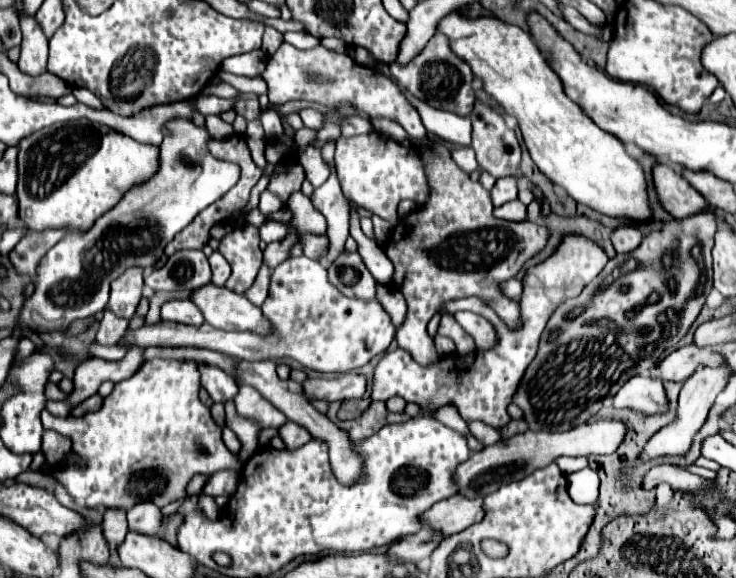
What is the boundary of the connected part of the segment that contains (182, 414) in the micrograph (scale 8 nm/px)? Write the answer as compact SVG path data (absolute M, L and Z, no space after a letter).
M153 359L153 361L145 361L137 369L135 375L131 375L129 379L125 379L125 381L121 381L121 383L115 385L115 389L111 391L111 395L103 399L103 405L101 405L99 411L87 413L83 417L71 417L71 415L67 415L67 417L55 417L49 411L41 413L41 421L43 421L45 429L51 429L51 431L55 431L55 433L59 433L63 437L69 437L71 443L73 443L71 453L73 453L75 459L71 459L69 463L53 467L51 475L67 489L67 493L73 497L75 503L79 503L83 507L89 507L89 509L107 507L107 509L123 509L123 511L129 511L133 505L143 503L143 501L151 501L157 507L165 507L165 505L169 505L173 501L179 501L179 499L187 497L187 485L189 485L189 481L195 475L211 475L211 473L215 473L219 469L239 469L241 467L239 459L225 447L225 443L221 439L221 427L215 425L210 410L199 399L199 391L201 391L199 365L203 365L203 361L195 361L195 359Z

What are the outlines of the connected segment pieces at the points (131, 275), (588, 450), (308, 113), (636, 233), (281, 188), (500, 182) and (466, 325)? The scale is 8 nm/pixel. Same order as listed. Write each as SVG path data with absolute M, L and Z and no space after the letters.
M139 267L127 269L123 277L111 283L111 299L105 309L115 313L119 319L131 319L137 311L141 291L143 291L143 269Z
M599 419L593 423L583 423L575 429L555 433L555 431L527 431L521 435L513 435L509 439L501 439L495 445L485 447L481 453L473 453L465 463L457 467L455 479L459 481L459 493L465 497L479 497L495 493L499 487L519 481L531 475L535 469L543 469L549 463L557 461L557 457L589 457L589 455L611 455L619 449L627 435L625 419Z
M303 109L299 115L301 115L301 119L303 119L305 127L309 127L309 129L319 131L319 129L323 129L323 125L325 125L325 115L321 115L319 111L313 111L313 109Z
M621 227L611 233L611 241L617 253L631 253L631 249L641 245L643 235L637 227Z
M279 163L279 165L277 165L277 173L279 173L279 175L275 175L275 177L271 179L271 183L269 183L267 189L271 189L271 191L277 193L283 201L287 201L287 197L289 197L293 191L299 191L299 189L301 189L301 183L303 183L303 179L305 179L303 167L297 163L297 165L293 165L287 173L281 173L281 163Z
M505 177L505 179L497 179L495 187L491 189L491 199L493 205L501 205L505 201L513 201L517 199L517 181L513 177Z
M459 311L459 313L455 313L455 319L475 339L477 349L489 349L495 345L495 341L497 341L495 329L491 327L491 323L485 317L475 315L471 311Z

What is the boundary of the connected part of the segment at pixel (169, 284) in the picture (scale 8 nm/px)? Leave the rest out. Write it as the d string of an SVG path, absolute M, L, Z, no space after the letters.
M185 249L167 259L161 269L145 273L145 285L153 291L181 291L199 289L211 279L209 261L201 251Z

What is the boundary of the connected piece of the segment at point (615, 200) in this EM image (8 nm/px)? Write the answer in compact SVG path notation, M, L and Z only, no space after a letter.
M459 13L443 17L439 31L449 37L453 53L473 69L473 75L483 79L483 89L505 113L517 117L529 155L541 173L563 187L577 203L601 215L625 219L635 225L653 219L643 167L625 151L625 145L617 137L599 129L565 95L559 75L547 65L529 33L501 19L467 19Z

